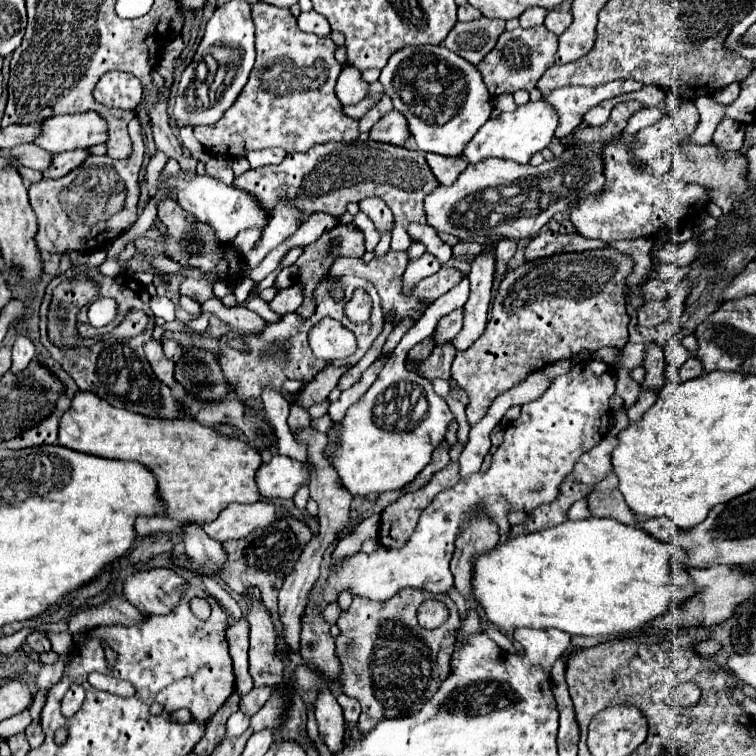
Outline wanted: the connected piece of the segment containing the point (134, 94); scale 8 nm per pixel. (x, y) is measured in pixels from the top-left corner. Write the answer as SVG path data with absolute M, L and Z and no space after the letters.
M108 72L98 80L94 100L104 106L134 111L142 100L142 84L128 72Z

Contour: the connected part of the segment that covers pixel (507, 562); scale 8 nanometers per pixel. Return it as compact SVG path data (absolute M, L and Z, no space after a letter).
M612 518L566 520L548 530L508 538L490 552L476 554L472 558L472 598L482 606L484 618L504 632L514 628L556 628L570 636L628 632L648 626L648 622L664 614L672 602L684 602L696 592L686 568L676 572L676 560L684 560L682 550L654 540L640 528L620 524Z

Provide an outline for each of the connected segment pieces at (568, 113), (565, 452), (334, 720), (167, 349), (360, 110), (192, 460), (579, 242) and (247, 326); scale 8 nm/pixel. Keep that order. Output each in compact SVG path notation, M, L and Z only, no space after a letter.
M616 80L594 88L590 86L556 88L556 92L550 92L548 96L544 96L544 100L548 100L552 108L556 108L556 114L560 120L556 128L556 138L562 140L568 134L572 134L572 130L582 122L582 116L602 100L608 100L638 88L642 88L642 84L636 80Z
M582 360L572 364L566 374L554 378L546 394L526 406L520 416L506 428L504 440L492 456L492 464L486 472L472 474L460 480L456 486L440 492L436 500L422 512L416 532L412 532L408 544L398 550L378 548L372 554L356 552L346 556L336 566L330 566L326 590L322 598L326 604L338 600L340 592L348 590L352 596L370 600L388 600L402 588L420 588L432 594L448 594L452 588L450 558L454 540L460 534L462 522L468 518L468 508L482 506L488 516L500 526L500 534L510 530L506 518L508 510L530 512L538 504L550 504L558 496L562 480L572 472L576 460L604 438L608 432L610 406L608 400L616 392L612 366L598 360Z
M322 688L318 692L316 722L318 732L330 752L338 752L344 746L344 716L340 704L336 704L336 698L328 688Z
M164 338L164 354L172 362L178 362L182 358L182 346L176 340L172 340L172 338Z
M380 94L380 96L364 98L364 100L362 100L360 104L356 104L356 106L344 106L344 112L346 112L346 116L350 116L350 118L362 118L380 98L382 98L382 94Z
M78 390L70 402L70 408L60 418L58 444L102 458L134 460L150 468L158 482L164 514L138 516L134 528L140 538L154 532L170 534L186 522L212 522L230 502L248 504L260 500L254 480L256 470L262 464L260 452L252 448L250 442L216 436L214 430L202 426L192 418L148 418L128 410L112 408L108 402L94 396L94 392Z
M540 232L534 236L528 246L526 246L526 260L536 260L536 258L546 258L554 256L560 252L586 252L586 250L596 250L596 248L606 248L606 242L600 240L588 240L580 236L578 232L574 234L560 234L560 232Z
M218 300L204 302L202 304L202 314L212 314L212 316L224 320L230 326L230 330L242 332L242 334L260 334L266 326L266 320L262 316L258 316L256 312L250 312L244 306L226 308Z

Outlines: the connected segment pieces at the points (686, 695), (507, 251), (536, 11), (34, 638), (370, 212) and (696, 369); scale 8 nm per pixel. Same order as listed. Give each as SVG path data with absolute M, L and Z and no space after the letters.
M684 682L684 684L678 684L672 692L672 700L682 706L682 708L688 708L688 706L696 706L698 700L702 696L702 690L692 684L692 682Z
M502 238L496 242L496 270L498 272L506 272L506 264L514 256L516 244L518 244L516 240L508 240L508 238Z
M530 8L530 10L526 10L526 12L522 12L520 14L520 26L522 28L534 28L534 26L540 26L542 22L544 22L544 18L546 18L546 12L548 10L544 10L544 8Z
M32 632L32 634L26 638L26 642L28 642L30 648L36 650L36 652L44 652L44 650L50 650L50 648L52 648L52 646L50 646L50 640L48 640L48 636L46 636L44 632Z
M378 196L372 198L364 198L360 202L360 210L374 222L374 226L384 232L390 224L392 224L392 212L390 208L384 204L384 200L378 200Z
M690 356L690 358L682 364L682 368L680 368L678 376L680 376L680 380L692 380L692 378L700 376L702 372L704 372L704 368L702 368L700 360L698 360L698 358L694 358L694 356Z

